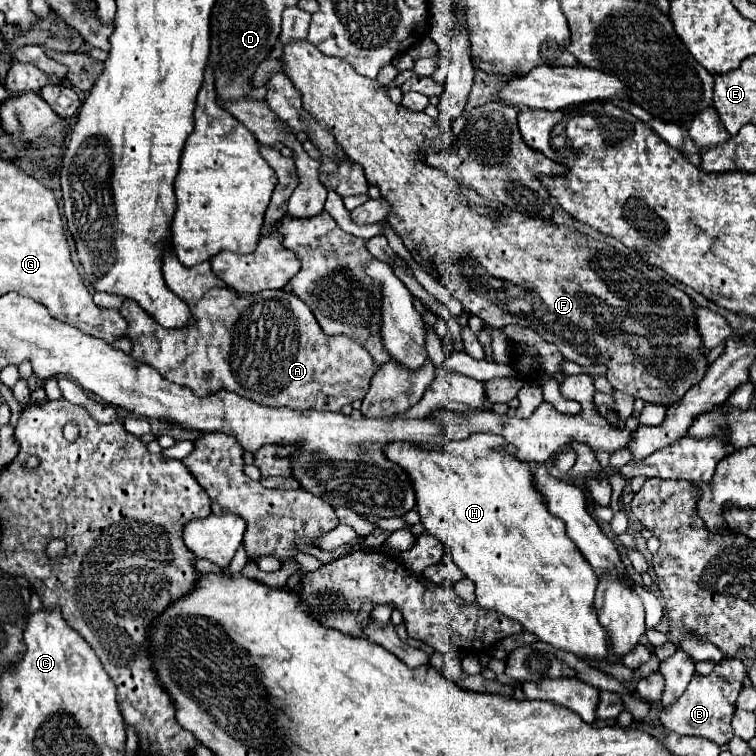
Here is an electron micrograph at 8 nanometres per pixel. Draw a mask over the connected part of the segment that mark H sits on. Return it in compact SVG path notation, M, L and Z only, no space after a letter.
M477 432L465 440L449 442L441 450L425 450L411 442L393 442L385 446L385 454L409 474L421 524L427 534L439 538L445 548L451 550L457 566L473 580L479 606L521 622L527 632L533 632L559 650L589 658L607 656L605 628L599 626L595 612L595 588L599 578L579 554L573 540L567 538L565 524L549 514L543 496L535 488L531 464L515 458L515 448L507 446L505 438Z

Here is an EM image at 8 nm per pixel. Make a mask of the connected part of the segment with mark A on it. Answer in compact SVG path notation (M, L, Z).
M169 250L165 252L165 258L163 258L163 276L165 276L167 286L191 306L191 314L193 314L193 318L195 318L195 324L191 324L191 326L187 326L187 328L181 328L181 330L167 330L167 328L159 326L157 322L153 322L153 320L149 318L149 314L145 314L145 312L141 310L141 306L137 306L137 302L133 302L133 300L125 300L123 306L121 306L121 310L119 310L119 314L121 314L121 316L127 320L127 324L129 324L127 330L125 330L125 334L123 334L123 336L127 336L127 338L133 342L133 350L131 350L129 356L135 358L137 362L145 362L145 364L153 366L153 368L159 370L159 374L161 374L163 378L167 378L169 382L191 388L193 394L199 396L199 398L205 398L207 394L217 392L217 390L231 390L231 392L237 392L237 394L243 396L243 398L247 398L247 400L251 400L251 402L259 402L259 404L263 404L263 406L289 406L289 408L301 410L301 412L305 412L305 410L333 410L333 412L337 412L337 410L341 410L343 406L353 404L355 400L363 400L363 398L365 398L365 394L367 394L367 390L369 390L369 380L371 380L373 374L375 374L375 362L373 362L371 354L369 354L367 350L363 350L357 342L353 342L351 338L345 338L345 336L327 336L327 334L323 334L323 330L321 330L321 326L317 324L315 316L311 314L309 306L305 306L305 302L301 302L293 292L287 292L287 290L265 290L265 292L257 292L257 294L237 294L237 292L233 292L221 278L217 278L217 276L211 272L211 264L209 264L209 262L197 264L197 266L193 266L193 268L185 268L185 266L173 256L173 252L169 252Z

